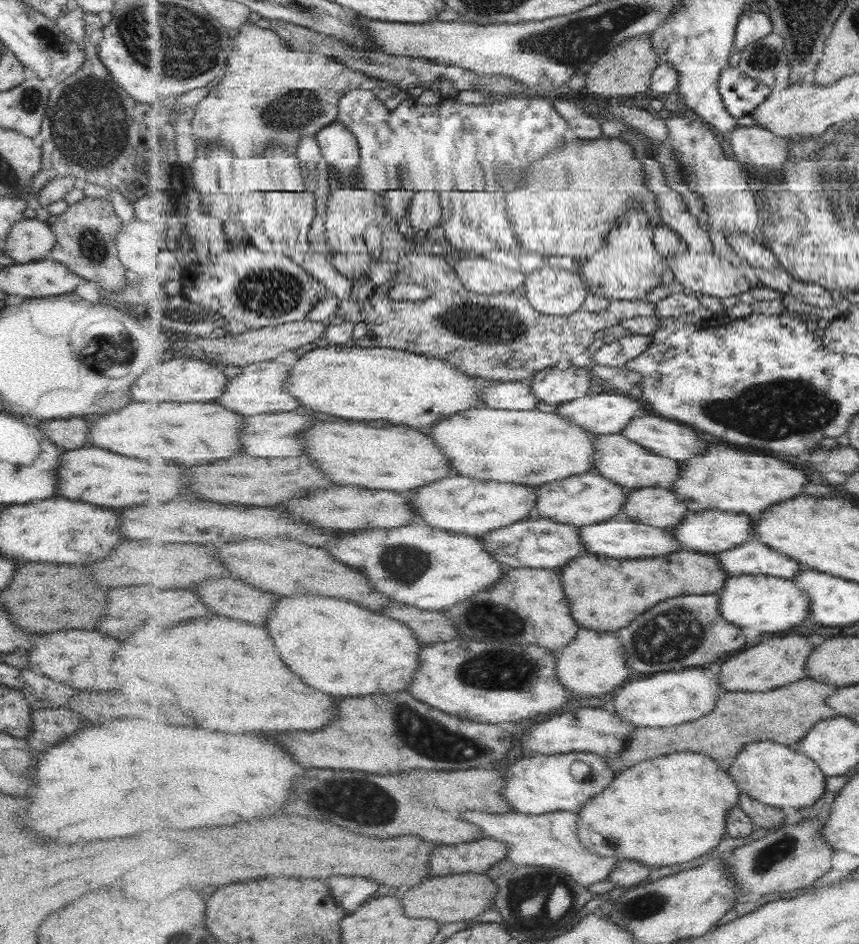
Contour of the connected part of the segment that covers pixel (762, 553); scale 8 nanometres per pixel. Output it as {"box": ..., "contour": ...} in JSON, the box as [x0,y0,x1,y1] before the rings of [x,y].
{"box":[718,540,804,580],"contour":[[[751,540],[741,546],[718,553],[730,575],[769,575],[794,580],[804,568],[789,555],[781,554],[761,541]]]}

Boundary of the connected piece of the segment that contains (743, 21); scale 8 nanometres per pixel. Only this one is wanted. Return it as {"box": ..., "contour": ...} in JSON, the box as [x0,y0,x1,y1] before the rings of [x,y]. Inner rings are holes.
{"box":[735,10,774,53],"contour":[[[753,10],[741,16],[736,28],[735,50],[742,53],[749,44],[774,32],[774,26],[768,13]]]}

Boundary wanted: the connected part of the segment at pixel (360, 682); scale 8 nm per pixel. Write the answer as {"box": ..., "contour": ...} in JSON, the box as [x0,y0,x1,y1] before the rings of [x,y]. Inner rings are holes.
{"box":[269,594,422,696],"contour":[[[297,594],[283,597],[269,620],[269,634],[277,644],[285,664],[301,676],[309,686],[335,694],[335,696],[367,696],[367,694],[391,694],[409,690],[415,673],[421,664],[422,642],[414,630],[397,619],[389,618],[378,611],[357,603],[317,594]]]}

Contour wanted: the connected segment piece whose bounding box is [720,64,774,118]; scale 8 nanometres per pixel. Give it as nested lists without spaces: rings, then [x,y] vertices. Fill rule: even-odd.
[[[727,65],[720,76],[720,93],[728,111],[735,117],[751,115],[774,91],[773,88],[751,78],[739,67]]]

